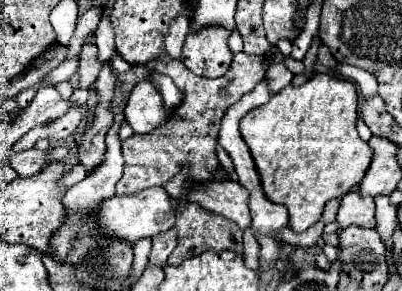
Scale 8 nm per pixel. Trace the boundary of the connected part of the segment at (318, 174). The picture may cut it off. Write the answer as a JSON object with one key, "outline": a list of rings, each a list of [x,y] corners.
{"outline":[[[315,73],[307,83],[299,87],[283,87],[277,95],[271,97],[269,103],[253,109],[239,123],[243,141],[247,143],[255,159],[265,197],[287,207],[289,227],[295,233],[303,233],[307,227],[317,223],[321,219],[325,203],[329,199],[347,195],[355,185],[361,183],[365,171],[371,165],[373,149],[365,141],[361,141],[355,129],[357,99],[357,89],[351,81],[341,79],[333,73]]]}

